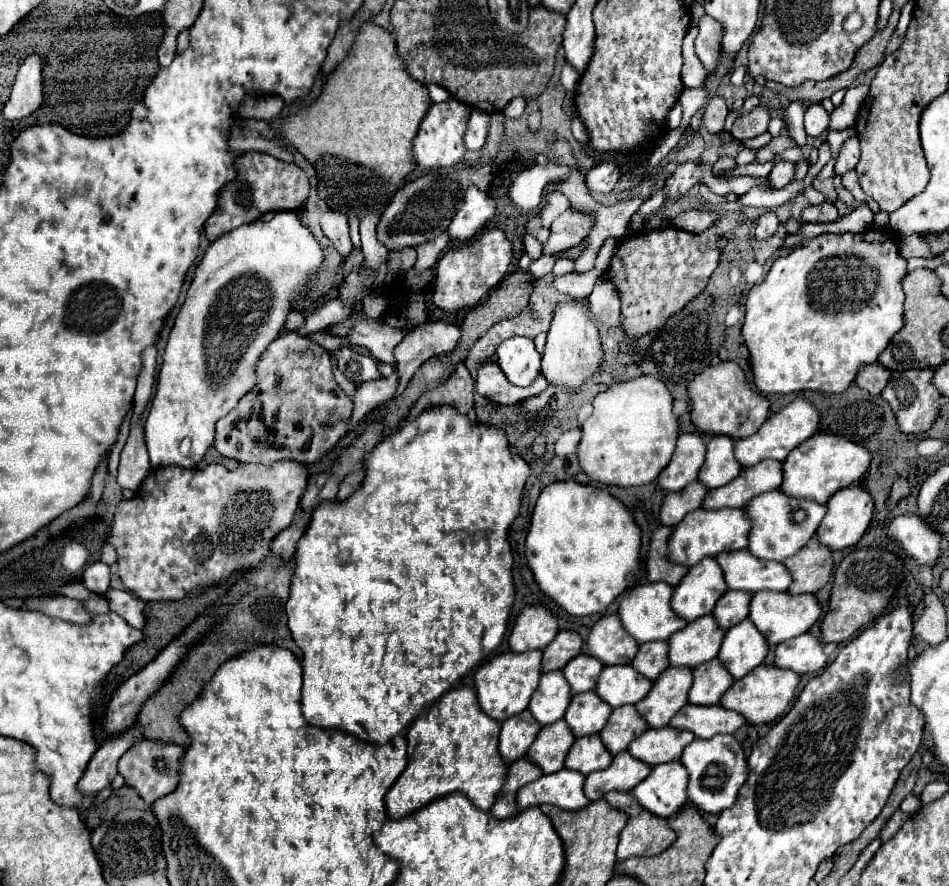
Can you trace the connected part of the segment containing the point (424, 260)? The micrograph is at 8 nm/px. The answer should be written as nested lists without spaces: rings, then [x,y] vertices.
[[[444,232],[444,234],[440,234],[438,238],[434,238],[434,240],[426,242],[426,244],[420,244],[420,246],[418,246],[418,260],[416,260],[414,268],[416,268],[418,272],[424,272],[424,270],[432,268],[432,266],[440,260],[440,256],[446,252],[448,240],[450,240],[450,238],[448,238],[448,232]]]

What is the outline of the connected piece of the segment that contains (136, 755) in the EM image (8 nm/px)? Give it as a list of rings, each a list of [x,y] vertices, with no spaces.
[[[140,740],[130,746],[130,750],[118,762],[118,774],[124,776],[126,786],[134,788],[146,804],[152,804],[156,798],[170,794],[178,782],[178,766],[182,758],[182,746],[162,740]]]

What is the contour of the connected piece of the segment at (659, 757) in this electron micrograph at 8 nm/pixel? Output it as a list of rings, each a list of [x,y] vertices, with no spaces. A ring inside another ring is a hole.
[[[668,726],[658,730],[646,730],[640,734],[628,748],[628,752],[650,766],[678,760],[684,746],[694,740],[694,734],[688,730],[672,730]]]

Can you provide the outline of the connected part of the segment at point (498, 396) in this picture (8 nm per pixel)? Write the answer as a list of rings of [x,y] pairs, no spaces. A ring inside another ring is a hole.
[[[496,362],[482,364],[478,370],[478,376],[476,376],[476,392],[500,406],[520,404],[526,398],[540,394],[546,386],[548,386],[548,382],[542,374],[528,388],[514,386],[512,382],[508,382],[508,378],[504,378],[504,372],[500,370],[500,366]]]

